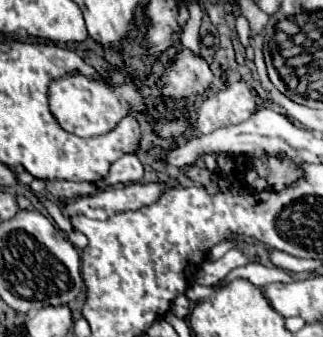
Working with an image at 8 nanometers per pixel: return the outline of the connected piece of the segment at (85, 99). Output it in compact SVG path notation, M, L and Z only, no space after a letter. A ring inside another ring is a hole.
M118 70L110 74L104 84L92 82L84 76L64 76L50 84L50 110L66 132L76 136L96 136L112 130L116 122L134 110L144 110L144 100L134 84L126 82L126 74Z

